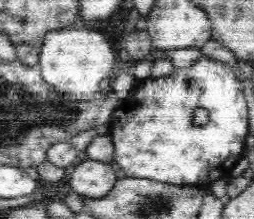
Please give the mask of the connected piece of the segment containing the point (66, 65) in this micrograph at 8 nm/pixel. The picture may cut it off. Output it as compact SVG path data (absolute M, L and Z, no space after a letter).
M64 28L44 35L39 54L43 79L56 91L76 101L95 100L101 83L111 78L119 55L104 34L86 28Z

